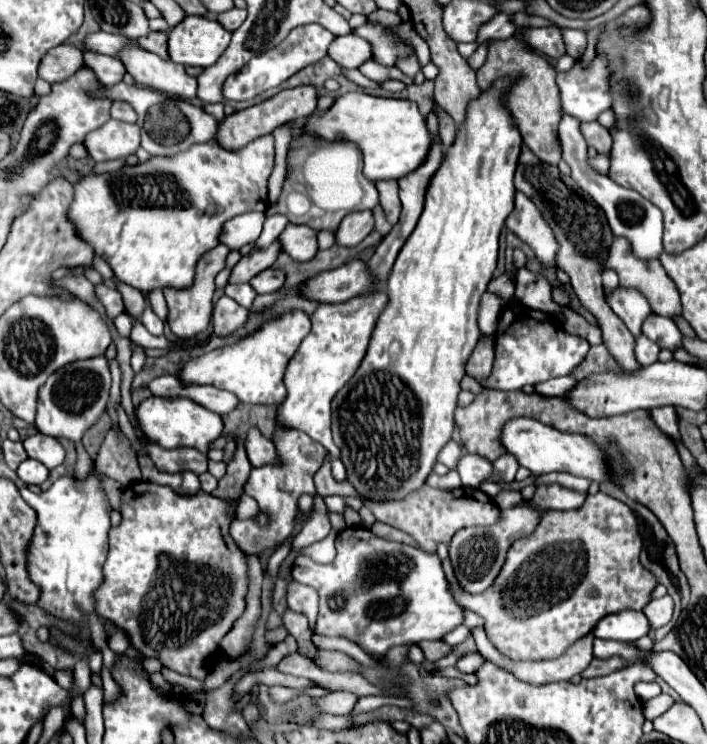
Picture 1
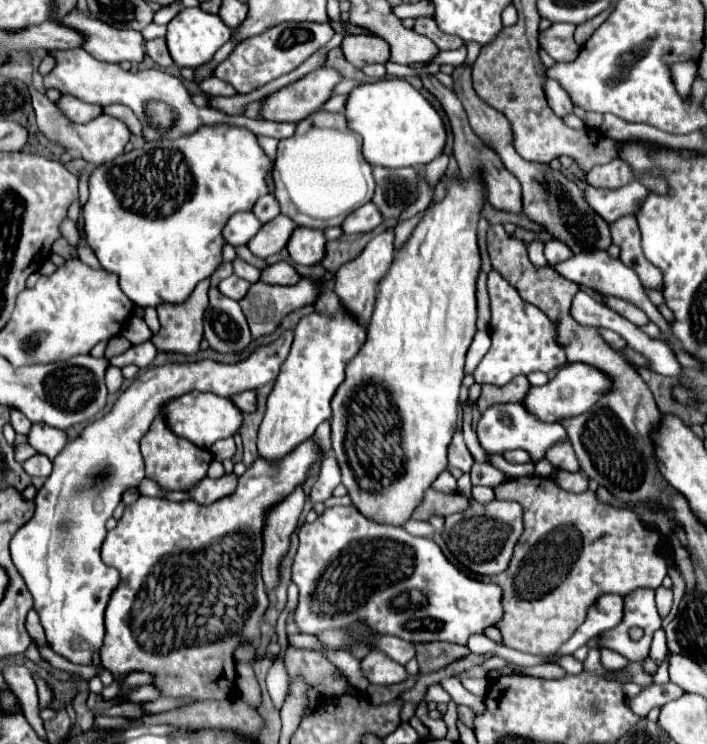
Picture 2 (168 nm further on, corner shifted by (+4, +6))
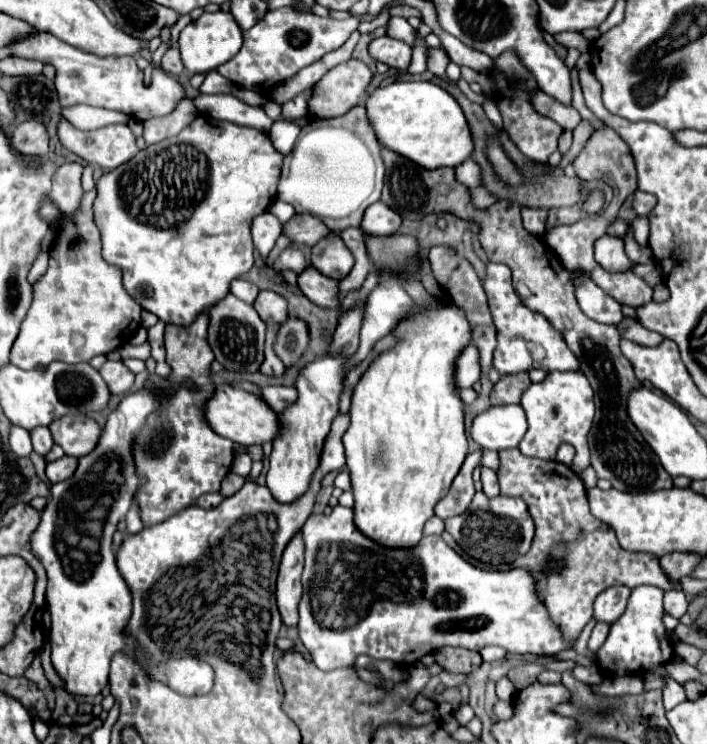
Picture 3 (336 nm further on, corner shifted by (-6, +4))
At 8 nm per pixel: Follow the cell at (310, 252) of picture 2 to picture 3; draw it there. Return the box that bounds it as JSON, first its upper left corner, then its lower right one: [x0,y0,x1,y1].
[310,233,354,281]

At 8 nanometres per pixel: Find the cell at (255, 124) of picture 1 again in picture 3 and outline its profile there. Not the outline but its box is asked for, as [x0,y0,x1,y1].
[306,59,370,119]

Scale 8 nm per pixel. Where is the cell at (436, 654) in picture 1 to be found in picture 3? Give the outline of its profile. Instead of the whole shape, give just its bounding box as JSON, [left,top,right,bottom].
[434,647,482,673]

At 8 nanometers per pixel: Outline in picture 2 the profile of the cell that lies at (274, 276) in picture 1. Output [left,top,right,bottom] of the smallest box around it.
[262,261,302,285]

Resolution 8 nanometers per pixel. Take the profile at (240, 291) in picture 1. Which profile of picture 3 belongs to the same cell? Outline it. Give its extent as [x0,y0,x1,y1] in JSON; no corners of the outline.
[230,279,258,303]

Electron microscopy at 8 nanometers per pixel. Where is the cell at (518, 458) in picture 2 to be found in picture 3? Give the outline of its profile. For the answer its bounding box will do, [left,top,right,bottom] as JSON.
[518,369,594,475]

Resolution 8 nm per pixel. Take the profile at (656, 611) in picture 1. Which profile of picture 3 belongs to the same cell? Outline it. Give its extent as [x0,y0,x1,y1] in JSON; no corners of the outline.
[664,589,688,619]

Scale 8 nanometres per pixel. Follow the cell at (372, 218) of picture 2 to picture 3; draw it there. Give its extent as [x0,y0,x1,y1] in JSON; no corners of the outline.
[360,201,402,235]

